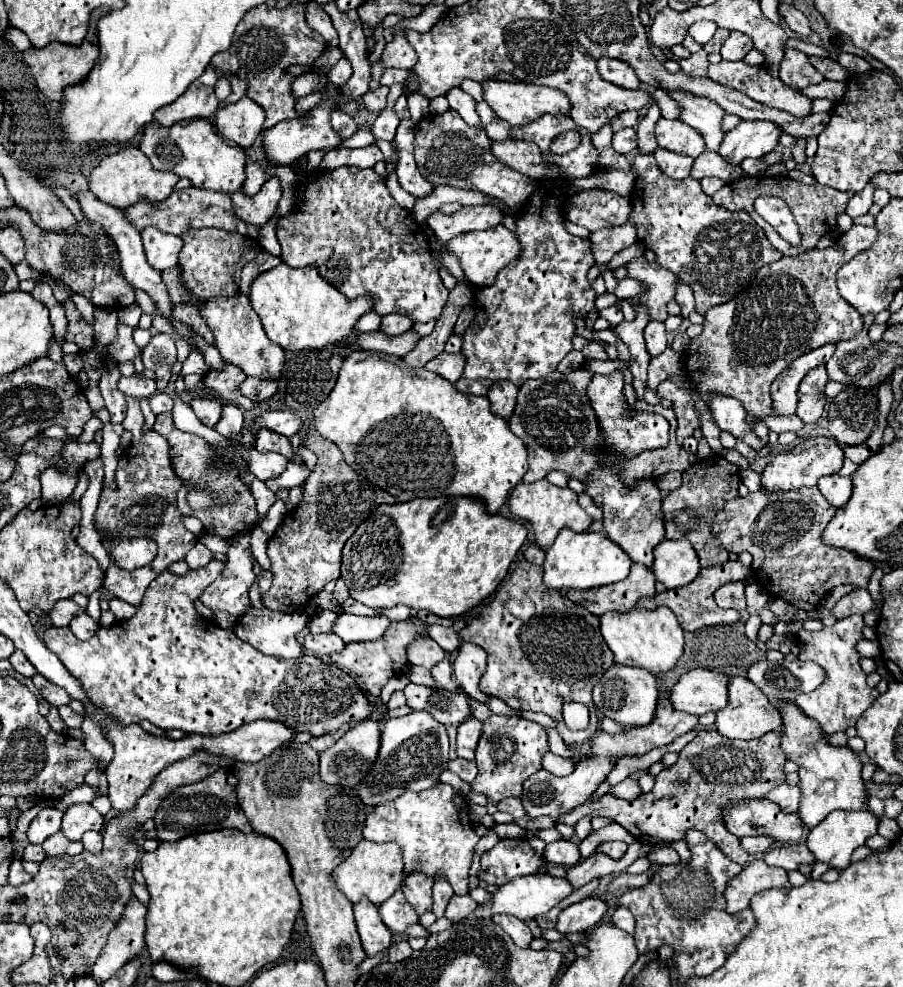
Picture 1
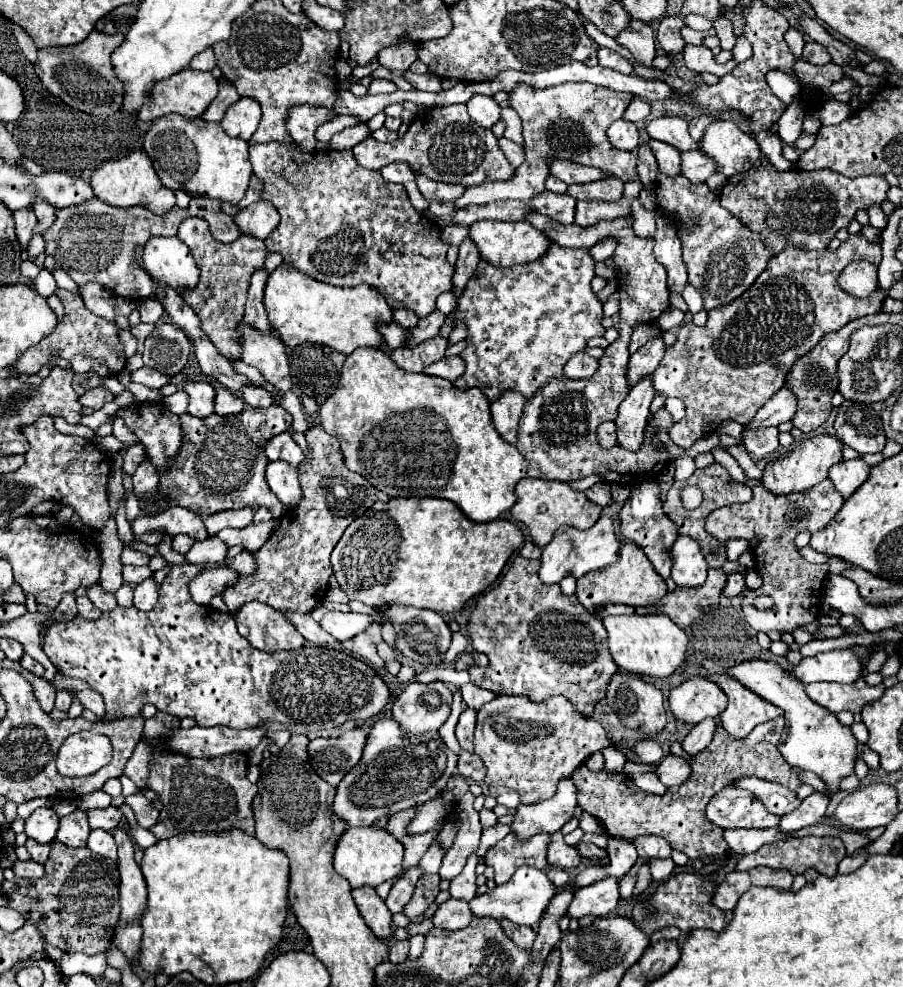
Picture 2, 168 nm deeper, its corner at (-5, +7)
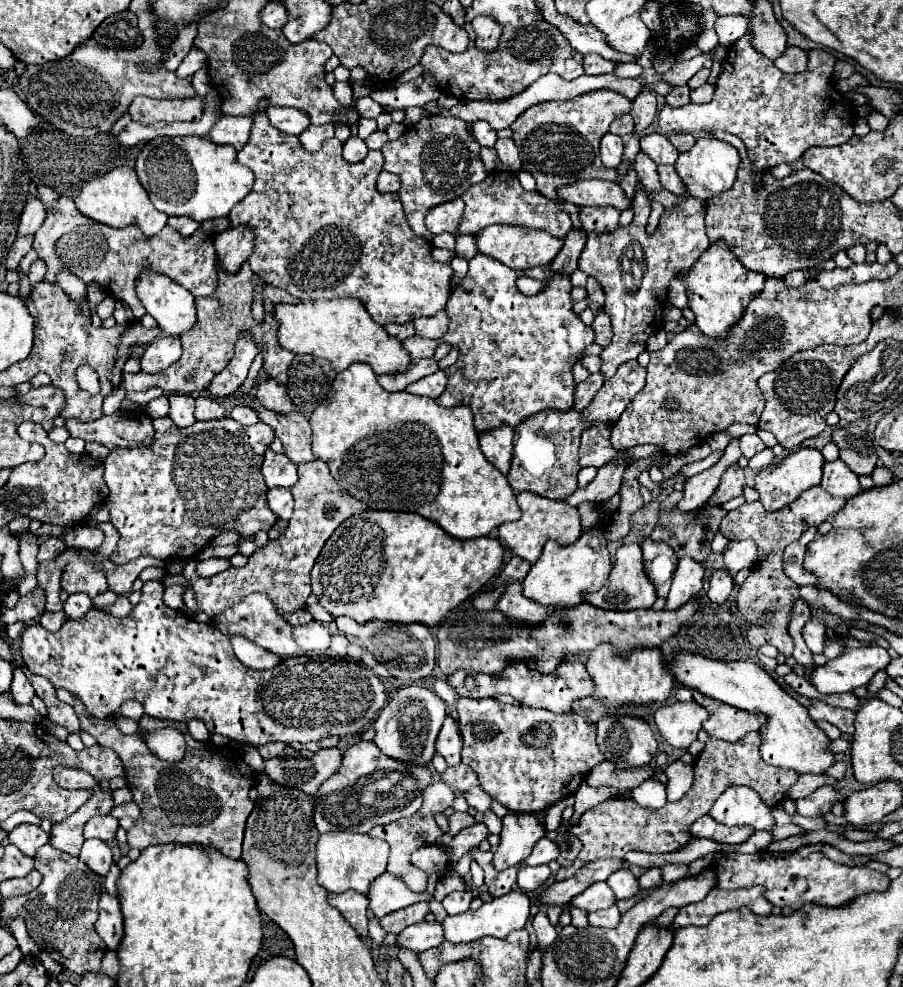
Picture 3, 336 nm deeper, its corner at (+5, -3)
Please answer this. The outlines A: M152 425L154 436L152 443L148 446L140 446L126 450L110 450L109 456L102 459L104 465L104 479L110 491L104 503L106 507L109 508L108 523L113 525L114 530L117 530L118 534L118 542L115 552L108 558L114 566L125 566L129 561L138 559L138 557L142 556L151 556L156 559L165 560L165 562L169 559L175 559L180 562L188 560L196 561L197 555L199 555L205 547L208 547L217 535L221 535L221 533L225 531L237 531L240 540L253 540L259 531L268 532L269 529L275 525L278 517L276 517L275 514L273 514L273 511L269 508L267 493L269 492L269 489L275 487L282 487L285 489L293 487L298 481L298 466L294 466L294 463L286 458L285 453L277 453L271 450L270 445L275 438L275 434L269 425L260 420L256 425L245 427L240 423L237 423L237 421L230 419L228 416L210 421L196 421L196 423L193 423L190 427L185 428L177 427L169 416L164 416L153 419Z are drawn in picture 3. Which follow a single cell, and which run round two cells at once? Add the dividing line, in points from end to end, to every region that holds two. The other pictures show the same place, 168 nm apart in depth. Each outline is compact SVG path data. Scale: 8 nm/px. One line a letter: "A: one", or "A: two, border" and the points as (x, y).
A: two, border (269, 448), (263, 454), (260, 468), (264, 483), (268, 489)

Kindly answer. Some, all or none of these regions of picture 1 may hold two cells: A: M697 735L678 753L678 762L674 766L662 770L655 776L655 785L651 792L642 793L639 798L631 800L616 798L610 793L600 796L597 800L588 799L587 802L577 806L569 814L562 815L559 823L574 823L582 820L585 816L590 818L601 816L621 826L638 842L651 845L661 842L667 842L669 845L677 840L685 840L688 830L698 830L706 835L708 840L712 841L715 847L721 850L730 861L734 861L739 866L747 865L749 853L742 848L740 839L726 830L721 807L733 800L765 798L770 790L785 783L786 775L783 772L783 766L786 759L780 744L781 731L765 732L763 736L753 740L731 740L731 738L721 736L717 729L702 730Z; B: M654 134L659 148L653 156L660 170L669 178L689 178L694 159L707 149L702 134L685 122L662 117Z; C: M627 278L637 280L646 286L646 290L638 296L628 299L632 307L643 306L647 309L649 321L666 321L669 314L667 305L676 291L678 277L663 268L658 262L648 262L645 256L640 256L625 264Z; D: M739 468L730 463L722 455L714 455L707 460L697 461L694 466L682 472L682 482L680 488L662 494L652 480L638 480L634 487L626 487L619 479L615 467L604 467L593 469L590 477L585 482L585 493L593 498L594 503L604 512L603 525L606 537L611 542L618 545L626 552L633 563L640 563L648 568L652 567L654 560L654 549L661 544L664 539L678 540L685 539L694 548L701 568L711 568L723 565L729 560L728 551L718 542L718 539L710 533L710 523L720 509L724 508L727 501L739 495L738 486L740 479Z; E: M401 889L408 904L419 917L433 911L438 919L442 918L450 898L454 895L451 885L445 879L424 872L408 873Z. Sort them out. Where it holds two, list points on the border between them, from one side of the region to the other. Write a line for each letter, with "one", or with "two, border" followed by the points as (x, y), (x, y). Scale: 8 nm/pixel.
A: one
B: two, border (659, 148), (669, 149), (693, 159)
C: one
D: two, border (664, 494), (660, 506), (665, 538)
E: two, border (436, 877), (432, 884), (433, 910)

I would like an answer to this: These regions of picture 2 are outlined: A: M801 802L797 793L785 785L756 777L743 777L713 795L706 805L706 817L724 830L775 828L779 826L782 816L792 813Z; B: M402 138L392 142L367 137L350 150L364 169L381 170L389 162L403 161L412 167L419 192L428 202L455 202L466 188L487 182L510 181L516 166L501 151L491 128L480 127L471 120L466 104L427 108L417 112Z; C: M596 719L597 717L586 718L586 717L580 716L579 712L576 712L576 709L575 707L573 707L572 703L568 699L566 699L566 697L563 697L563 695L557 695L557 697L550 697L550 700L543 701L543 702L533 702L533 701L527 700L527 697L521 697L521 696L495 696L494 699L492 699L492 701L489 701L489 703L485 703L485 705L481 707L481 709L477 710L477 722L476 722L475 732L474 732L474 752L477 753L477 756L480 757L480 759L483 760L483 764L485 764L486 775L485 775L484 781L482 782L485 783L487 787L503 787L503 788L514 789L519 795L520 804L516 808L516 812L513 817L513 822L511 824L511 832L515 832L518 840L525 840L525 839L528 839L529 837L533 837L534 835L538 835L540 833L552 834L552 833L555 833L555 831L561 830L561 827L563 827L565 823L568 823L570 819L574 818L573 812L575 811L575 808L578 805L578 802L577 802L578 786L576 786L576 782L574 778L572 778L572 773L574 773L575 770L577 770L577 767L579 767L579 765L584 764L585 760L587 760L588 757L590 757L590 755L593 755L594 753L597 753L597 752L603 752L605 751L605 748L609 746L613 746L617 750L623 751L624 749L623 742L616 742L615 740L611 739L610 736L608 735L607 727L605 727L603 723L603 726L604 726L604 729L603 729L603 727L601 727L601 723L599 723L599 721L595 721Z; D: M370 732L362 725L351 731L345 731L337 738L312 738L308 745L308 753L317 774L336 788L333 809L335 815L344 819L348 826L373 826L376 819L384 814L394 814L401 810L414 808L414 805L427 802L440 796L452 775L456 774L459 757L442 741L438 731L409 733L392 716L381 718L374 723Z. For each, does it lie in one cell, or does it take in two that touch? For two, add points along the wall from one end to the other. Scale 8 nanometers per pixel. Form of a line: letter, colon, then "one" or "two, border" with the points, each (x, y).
A: two, border (734, 785), (744, 788), (756, 796), (768, 810), (781, 817)
B: two, border (412, 170), (416, 169), (433, 180), (458, 183), (466, 187)
C: two, border (571, 776), (561, 777), (556, 782), (554, 792), (544, 799), (520, 804)
D: two, border (368, 732), (366, 743), (358, 762), (340, 780), (336, 788)

